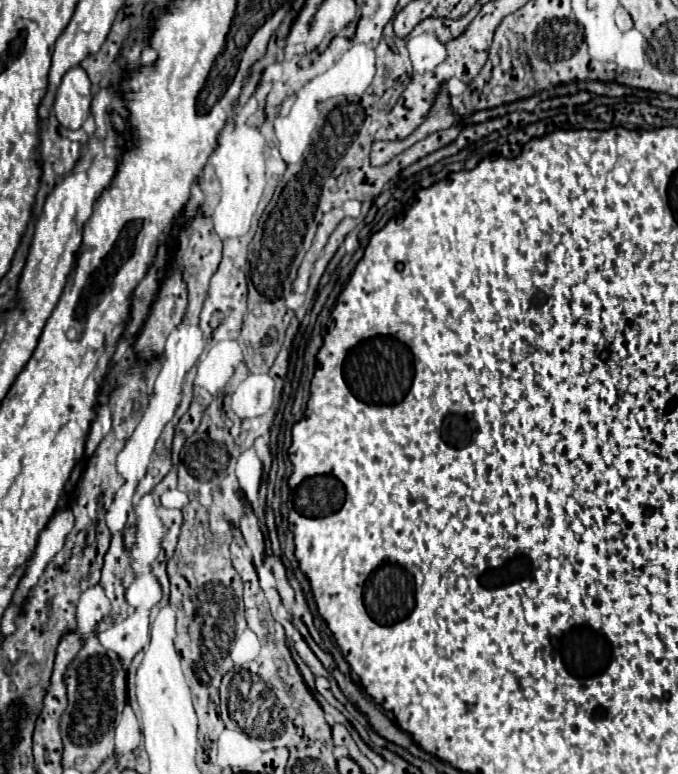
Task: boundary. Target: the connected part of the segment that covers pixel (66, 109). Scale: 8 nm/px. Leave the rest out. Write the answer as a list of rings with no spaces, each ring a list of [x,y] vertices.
[[[80,66],[70,68],[62,76],[62,84],[54,100],[54,114],[58,122],[70,130],[82,128],[84,120],[90,114],[90,102],[92,102],[92,92],[86,72]]]

